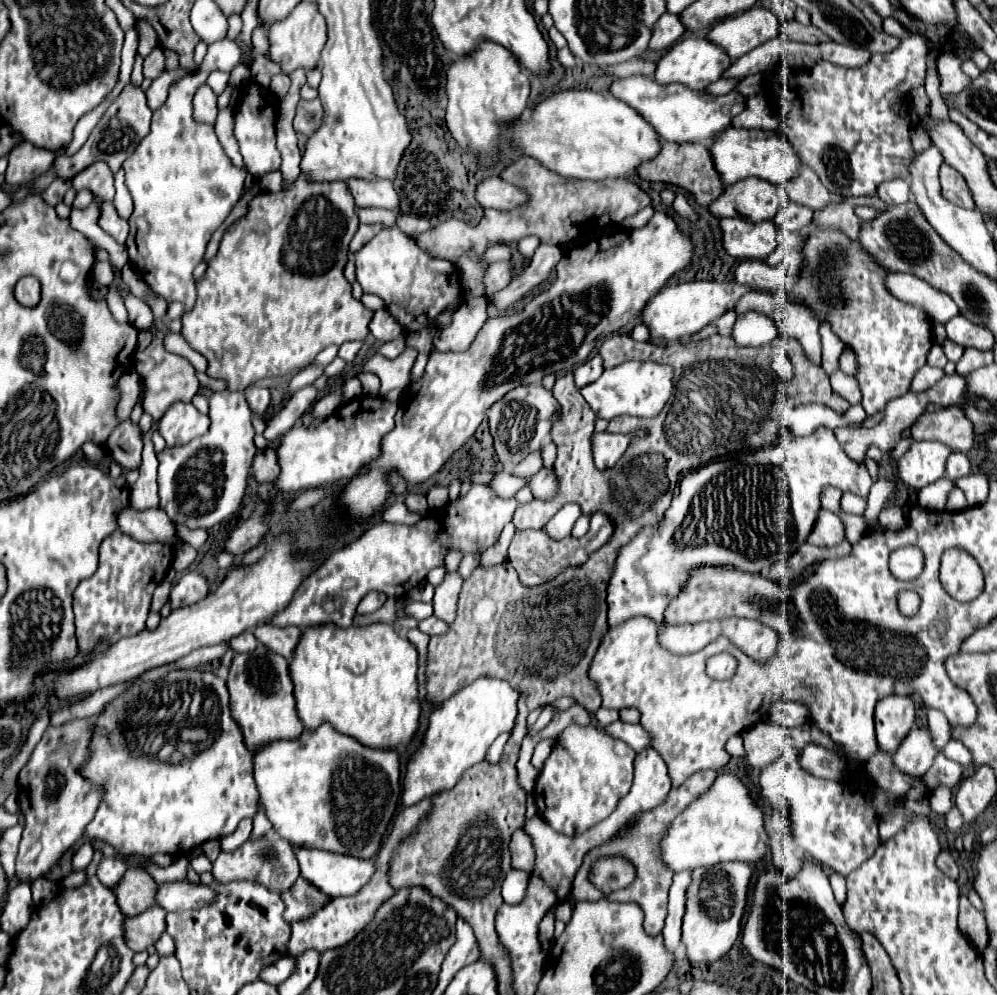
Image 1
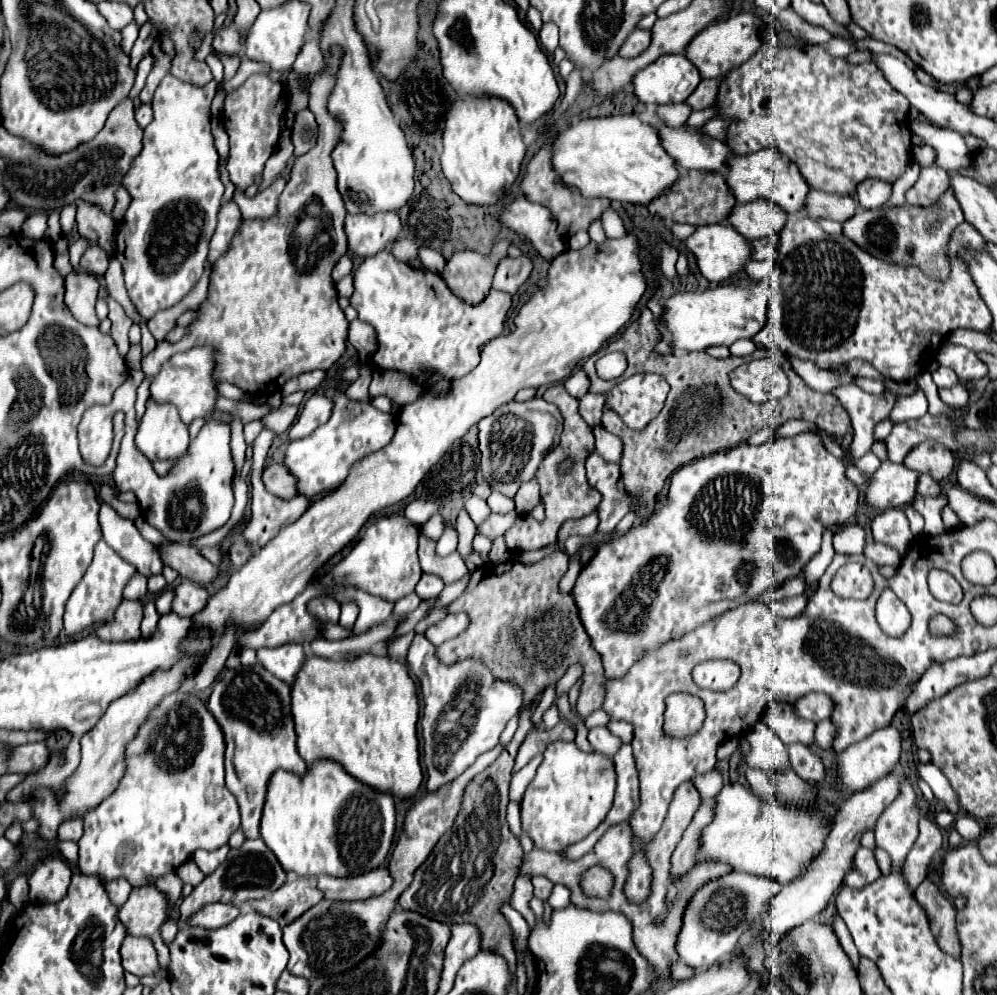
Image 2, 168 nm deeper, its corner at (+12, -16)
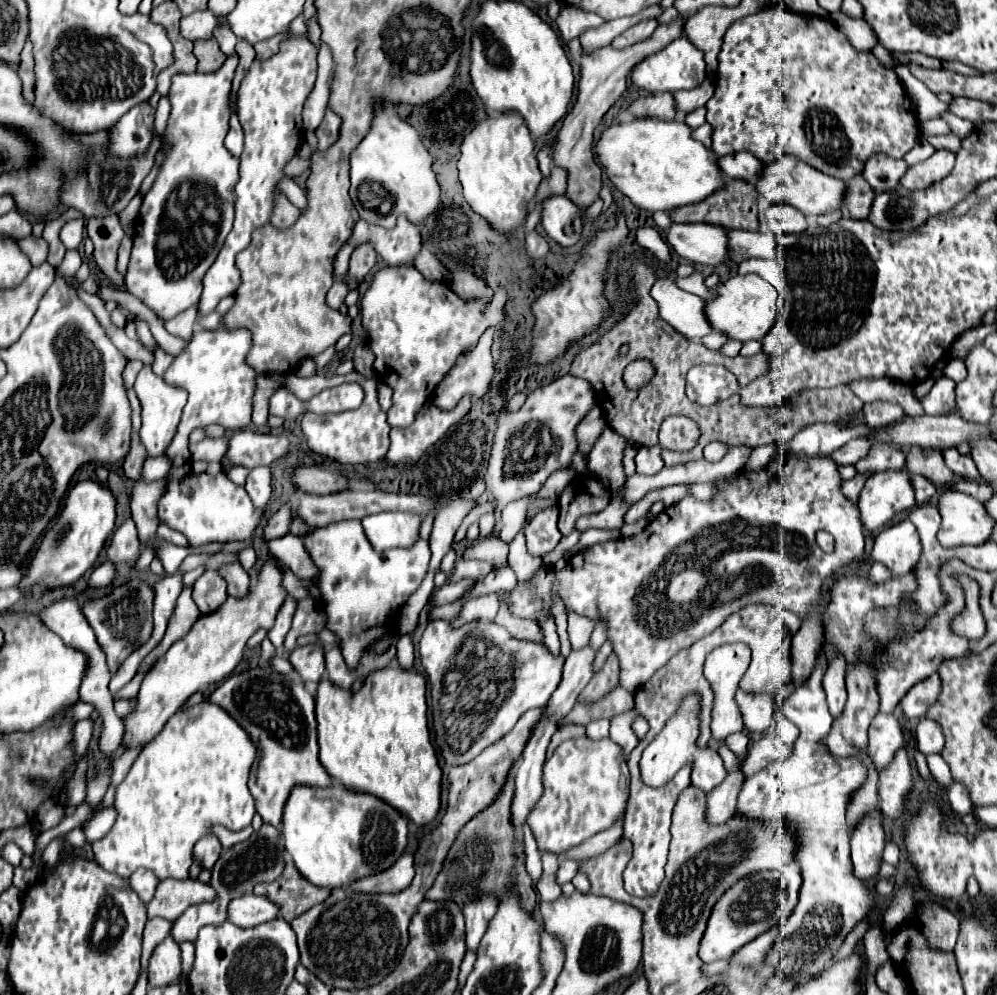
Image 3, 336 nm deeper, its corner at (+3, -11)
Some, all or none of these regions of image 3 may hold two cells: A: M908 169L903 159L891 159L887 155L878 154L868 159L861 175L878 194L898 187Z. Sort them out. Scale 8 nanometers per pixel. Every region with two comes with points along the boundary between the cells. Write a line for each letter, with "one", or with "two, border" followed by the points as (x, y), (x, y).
A: one

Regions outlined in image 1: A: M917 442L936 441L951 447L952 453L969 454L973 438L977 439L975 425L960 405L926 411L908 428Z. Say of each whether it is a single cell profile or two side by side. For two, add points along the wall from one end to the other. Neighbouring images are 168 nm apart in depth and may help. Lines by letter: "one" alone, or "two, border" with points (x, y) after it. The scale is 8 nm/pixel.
A: one

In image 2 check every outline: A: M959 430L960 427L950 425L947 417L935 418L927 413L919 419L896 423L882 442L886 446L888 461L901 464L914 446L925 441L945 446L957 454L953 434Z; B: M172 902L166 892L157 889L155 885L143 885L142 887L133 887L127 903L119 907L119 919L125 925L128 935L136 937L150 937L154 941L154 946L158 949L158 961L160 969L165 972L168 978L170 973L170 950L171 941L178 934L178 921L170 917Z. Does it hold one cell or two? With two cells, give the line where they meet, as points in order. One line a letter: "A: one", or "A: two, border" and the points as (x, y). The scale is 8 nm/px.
A: one
B: two, border (169, 916), (159, 928), (160, 938), (168, 946)

